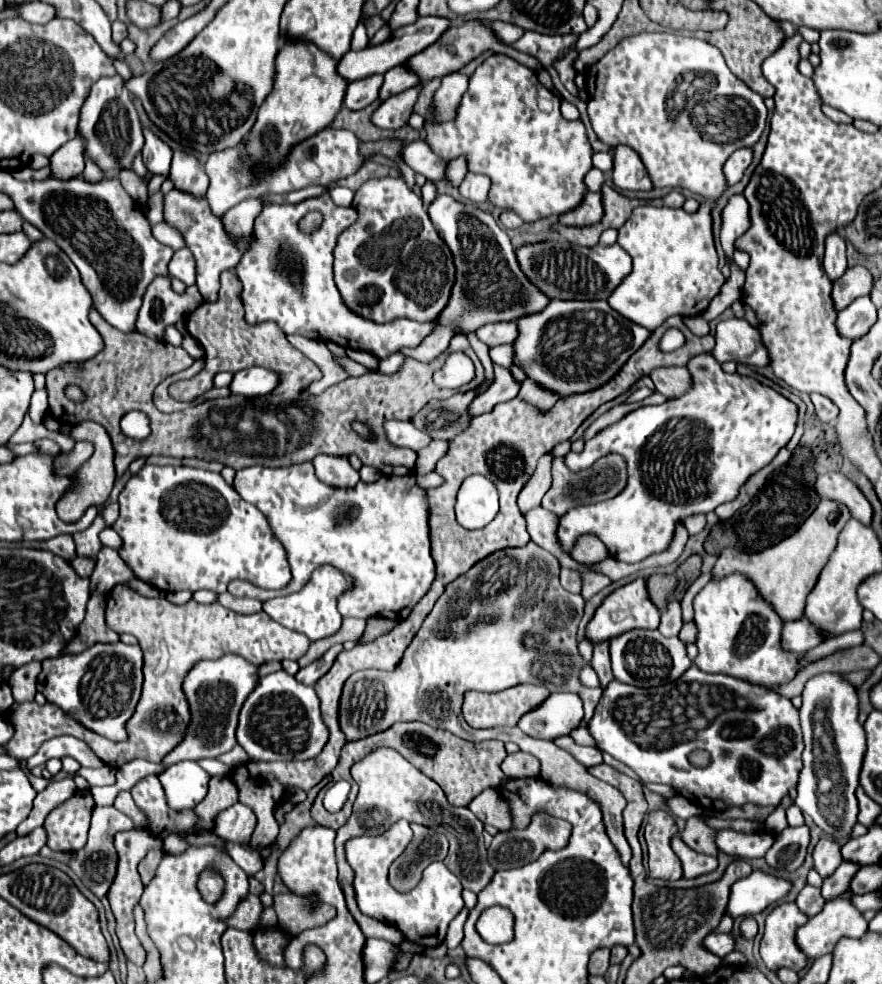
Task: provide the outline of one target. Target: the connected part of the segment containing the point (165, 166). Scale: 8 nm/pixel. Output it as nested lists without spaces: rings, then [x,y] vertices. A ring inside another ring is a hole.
[[[143,130],[145,134],[145,146],[143,146],[143,162],[149,170],[149,174],[169,176],[169,164],[171,164],[171,148],[161,142],[151,130]]]

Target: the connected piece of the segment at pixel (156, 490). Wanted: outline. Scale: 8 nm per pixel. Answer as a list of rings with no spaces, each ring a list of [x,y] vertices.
[[[143,466],[121,490],[119,506],[121,516],[113,524],[113,530],[123,538],[119,554],[139,580],[159,588],[161,592],[225,592],[231,580],[247,580],[265,590],[279,590],[291,582],[287,550],[279,540],[275,540],[267,518],[253,504],[247,504],[235,488],[221,478],[221,474],[185,466]]]

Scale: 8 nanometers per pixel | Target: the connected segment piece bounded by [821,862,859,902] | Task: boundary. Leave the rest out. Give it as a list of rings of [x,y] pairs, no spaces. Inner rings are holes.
[[[841,862],[841,866],[823,880],[821,886],[821,894],[827,902],[841,898],[847,890],[849,890],[849,882],[853,878],[853,874],[859,870],[859,864],[851,864],[851,862]]]

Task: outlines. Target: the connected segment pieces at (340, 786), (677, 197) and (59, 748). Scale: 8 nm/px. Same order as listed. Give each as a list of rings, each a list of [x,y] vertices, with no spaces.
[[[335,782],[335,784],[325,792],[325,800],[323,800],[325,808],[327,808],[329,812],[339,812],[341,806],[345,804],[345,800],[347,800],[349,788],[351,788],[349,782]]]
[[[671,190],[667,196],[663,196],[663,198],[657,200],[657,204],[665,204],[665,206],[669,206],[669,208],[681,208],[683,202],[685,202],[685,196],[679,194],[677,190]]]
[[[55,736],[41,744],[37,754],[33,754],[27,760],[27,768],[31,770],[33,766],[45,764],[49,758],[63,758],[63,756],[73,756],[85,768],[103,766],[103,760],[99,760],[83,740],[73,738],[73,736]]]

